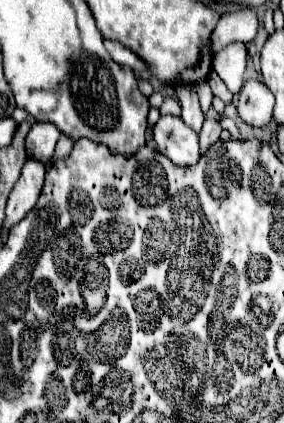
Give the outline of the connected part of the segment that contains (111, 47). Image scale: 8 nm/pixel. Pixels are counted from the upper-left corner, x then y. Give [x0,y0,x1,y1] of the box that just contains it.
[105,40,147,72]

